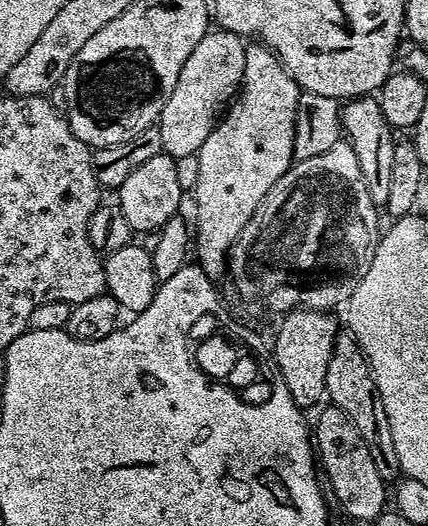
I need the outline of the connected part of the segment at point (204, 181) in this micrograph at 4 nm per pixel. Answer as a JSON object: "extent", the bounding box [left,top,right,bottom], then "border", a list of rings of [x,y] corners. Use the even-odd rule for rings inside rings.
{"extent":[192,42,299,280],"border":[[[251,42],[244,57],[242,86],[197,153],[200,173],[192,198],[198,227],[196,223],[192,251],[198,254],[197,266],[209,279],[221,280],[228,267],[231,244],[256,213],[256,205],[264,201],[264,193],[295,162],[294,118],[299,94],[298,82],[280,60],[261,43]]]}

